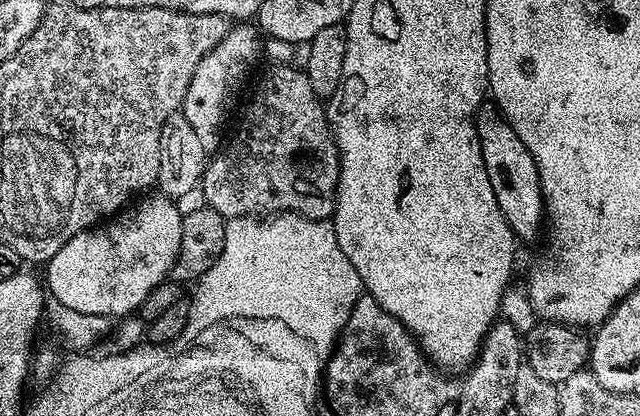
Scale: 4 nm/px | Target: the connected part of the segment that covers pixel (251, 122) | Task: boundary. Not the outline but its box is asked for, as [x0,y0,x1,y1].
[200,65,341,220]

